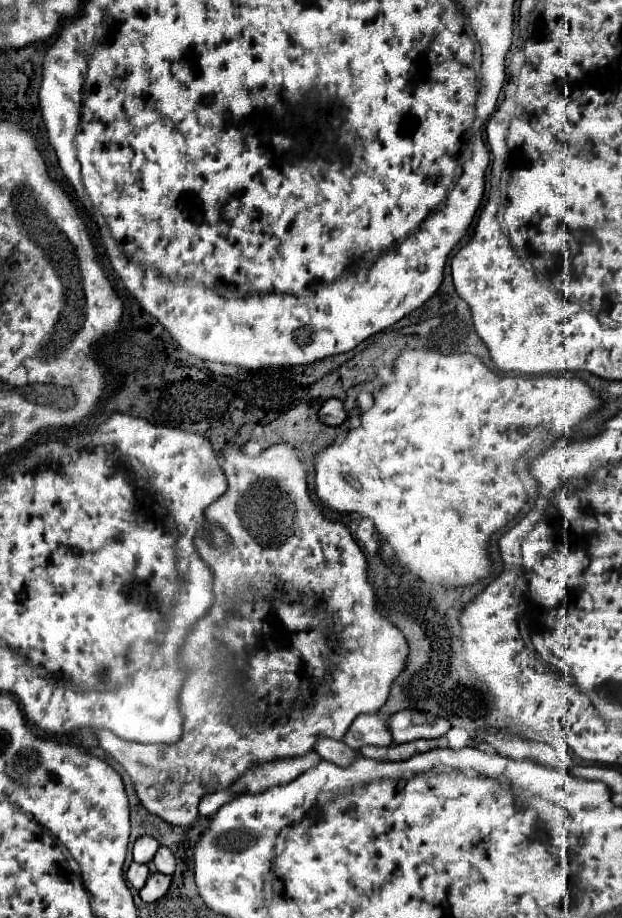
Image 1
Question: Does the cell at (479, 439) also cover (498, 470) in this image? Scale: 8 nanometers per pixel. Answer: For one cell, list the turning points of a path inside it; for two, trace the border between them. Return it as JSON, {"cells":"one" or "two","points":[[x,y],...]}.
{"cells":"one","points":[[502,469]]}

